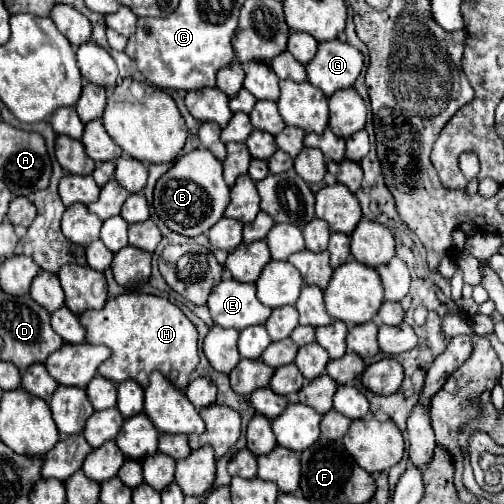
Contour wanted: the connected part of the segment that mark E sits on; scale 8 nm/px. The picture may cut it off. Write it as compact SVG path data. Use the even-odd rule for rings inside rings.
M224 278L208 298L208 308L214 324L222 328L244 330L246 326L264 324L272 308L256 298L256 286Z

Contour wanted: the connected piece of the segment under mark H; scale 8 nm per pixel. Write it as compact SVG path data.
M140 292L122 294L110 298L102 310L88 310L80 314L80 324L86 328L88 344L104 344L112 350L112 356L100 364L98 374L114 384L120 384L122 380L136 380L142 388L148 388L150 372L158 370L178 390L184 390L190 382L190 374L198 366L196 326L166 298Z

